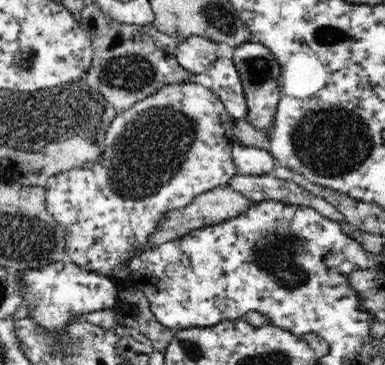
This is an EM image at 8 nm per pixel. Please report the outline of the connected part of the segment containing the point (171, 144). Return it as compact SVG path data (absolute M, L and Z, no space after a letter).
M196 83L189 84L173 84L167 85L159 89L157 94L145 98L137 102L133 107L128 110L119 112L117 118L114 118L109 123L109 130L105 134L105 150L102 151L102 158L98 160L91 168L74 168L73 170L63 171L55 175L50 175L45 182L44 195L46 198L46 210L53 220L63 226L65 230L67 243L67 254L69 258L81 268L91 270L91 273L97 272L99 275L105 276L111 270L115 270L119 264L130 264L127 262L131 256L139 256L139 246L147 242L148 236L156 231L158 222L169 214L171 210L179 210L189 206L193 200L206 193L208 190L213 190L215 187L225 186L236 174L236 166L232 157L232 147L237 143L234 132L234 121L231 121L230 115L227 113L223 102L205 86Z

